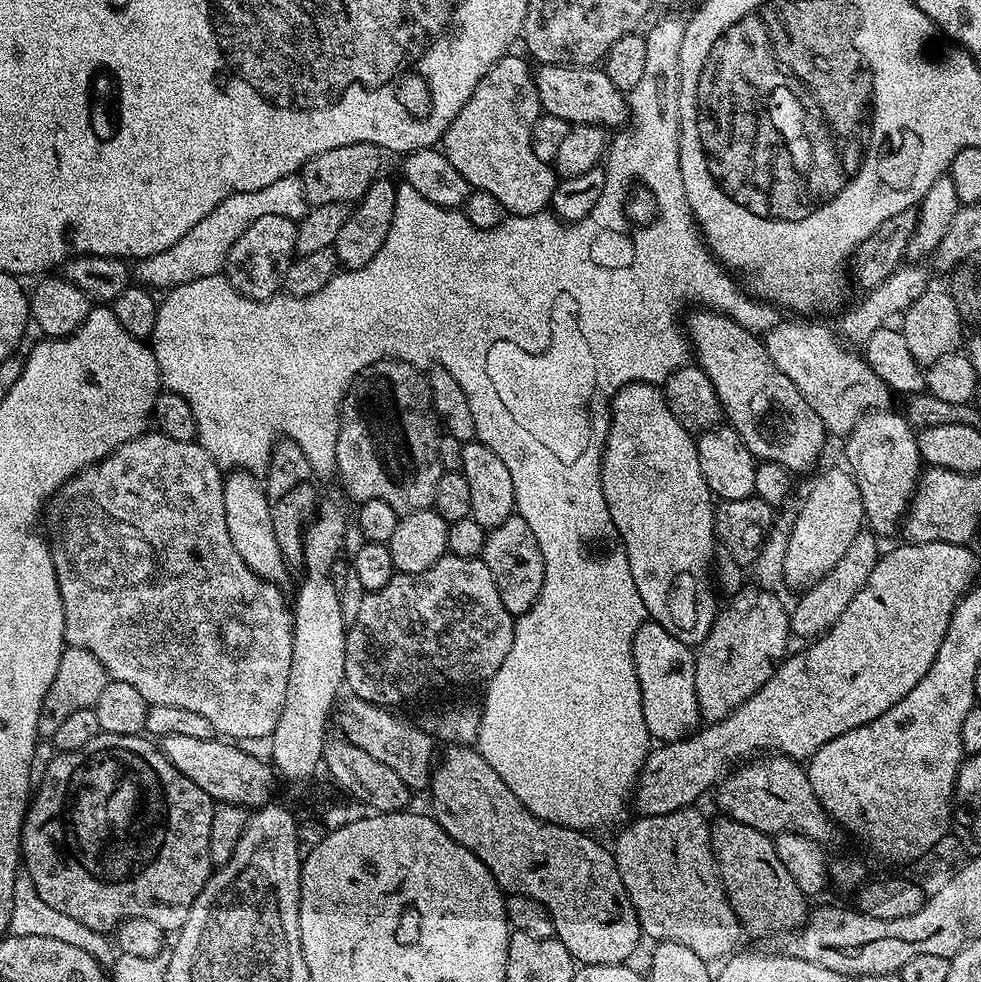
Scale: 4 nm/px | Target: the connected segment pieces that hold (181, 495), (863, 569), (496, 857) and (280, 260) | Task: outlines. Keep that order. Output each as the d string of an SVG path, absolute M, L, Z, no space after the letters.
M149 430L142 433L138 438L118 446L118 450L114 450L106 458L102 458L99 464L91 464L89 468L83 468L77 476L72 476L68 479L54 493L52 499L48 501L46 505L46 524L47 520L46 539L48 547L52 549L52 561L56 567L56 577L62 594L64 643L67 647L90 650L90 654L94 654L94 658L98 658L98 662L102 662L102 666L108 671L111 679L130 682L130 686L134 686L134 690L138 690L138 694L142 694L142 698L146 698L146 702L150 706L154 704L158 706L182 706L182 710L194 710L194 714L202 714L202 718L208 719L210 726L214 726L216 733L229 741L238 742L242 738L271 736L274 726L278 726L278 718L282 714L282 702L286 702L286 681L290 678L290 658L292 657L292 614L289 605L284 605L283 594L276 589L279 587L273 581L264 580L258 574L254 574L254 570L250 570L250 566L246 566L246 562L242 562L242 554L238 554L238 550L234 550L234 542L230 542L230 530L226 530L226 506L224 505L224 476L222 475L222 469L214 462L214 458L210 458L210 454L206 454L206 450L199 442L190 440L178 442L174 438L162 434L159 430Z
M860 531L854 538L854 542L850 542L846 554L842 554L842 559L834 565L834 570L830 570L830 574L826 574L826 578L822 578L822 582L818 582L818 586L803 593L797 599L800 601L793 608L791 605L790 632L793 637L819 638L834 626L834 622L838 622L838 618L842 618L842 610L846 610L846 606L850 606L850 602L854 602L854 594L858 594L858 590L862 590L862 586L866 586L866 578L870 578L874 566L881 558L882 548L879 548L876 543L878 543L878 537L875 532Z
M448 746L445 749L430 777L430 812L440 829L481 860L501 890L508 894L523 893L544 907L554 922L555 939L560 940L581 965L631 961L642 941L642 933L632 900L618 874L615 855L592 837L595 835L579 828L552 824L530 812L475 747Z
M266 214L230 246L230 254L224 263L223 275L227 276L234 290L251 300L268 300L284 287L284 275L296 256L297 221Z

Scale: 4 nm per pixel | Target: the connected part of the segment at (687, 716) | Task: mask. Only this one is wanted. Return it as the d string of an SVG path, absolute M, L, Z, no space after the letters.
M645 622L632 639L632 657L642 690L642 714L646 718L649 737L656 739L657 736L657 741L671 742L697 731L701 719L698 698L694 690L696 658L693 649L689 645L678 642L678 638L671 636L661 624Z

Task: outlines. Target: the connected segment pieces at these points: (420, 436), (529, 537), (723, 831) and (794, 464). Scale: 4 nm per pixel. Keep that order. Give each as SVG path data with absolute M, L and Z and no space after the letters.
M381 358L359 372L356 376L356 381L351 384L344 396L344 403L340 405L340 429L338 430L335 475L337 477L340 476L340 484L344 487L345 494L350 499L356 500L355 502L381 500L388 503L389 506L394 506L394 510L401 514L432 508L434 490L438 490L438 478L445 472L438 458L438 442L441 435L441 425L437 421L436 411L432 409L432 395L430 394L427 375L414 364L407 364L401 360L386 360Z
M513 514L506 518L506 522L502 522L502 526L491 529L484 543L482 558L486 566L490 566L490 574L494 574L494 586L498 586L502 606L506 606L514 618L529 612L542 590L544 563L542 550L538 550L538 538L534 538L526 518Z
M720 818L724 820L712 820L710 824L710 835L712 838L712 853L716 859L716 869L720 872L720 881L724 884L724 892L728 896L732 909L738 919L740 927L745 933L752 936L772 936L783 934L802 927L808 919L810 911L809 901L798 890L794 878L786 866L778 859L773 837L767 832L760 832L754 826L746 826L746 822L738 822L731 818Z
M692 310L686 316L686 335L690 341L691 351L694 353L695 363L704 371L706 378L714 386L718 394L718 402L723 419L746 442L746 450L756 457L757 461L778 462L782 467L793 474L799 474L820 456L824 448L826 429L823 422L810 410L810 402L802 398L798 386L774 366L770 354L764 348L764 341L750 330L738 326L729 316L720 312L707 310Z

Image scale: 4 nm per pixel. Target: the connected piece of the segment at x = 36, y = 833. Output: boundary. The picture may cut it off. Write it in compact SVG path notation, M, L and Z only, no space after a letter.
M99 732L86 746L69 752L56 752L52 761L46 766L46 774L39 777L30 796L27 812L24 814L24 825L20 831L20 859L22 866L34 878L34 890L38 890L38 898L54 906L61 914L82 922L82 926L90 926L90 930L111 933L122 920L130 918L150 918L166 934L175 934L186 922L186 914L190 914L190 906L194 906L194 898L206 886L208 877L214 871L210 858L210 818L214 801L209 798L186 774L182 774L166 758L163 747L152 744L147 735L127 736L126 734L110 734Z

